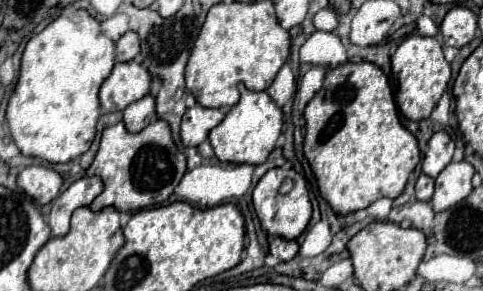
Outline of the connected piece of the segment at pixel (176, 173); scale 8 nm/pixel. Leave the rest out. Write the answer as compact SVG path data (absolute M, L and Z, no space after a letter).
M157 119L139 133L129 133L123 123L117 123L103 131L95 161L87 169L87 175L101 177L105 185L103 193L89 207L93 211L115 207L117 211L135 213L139 209L159 205L173 193L177 183L183 179L185 171L187 171L187 159L175 147L171 137L171 127L167 121Z

